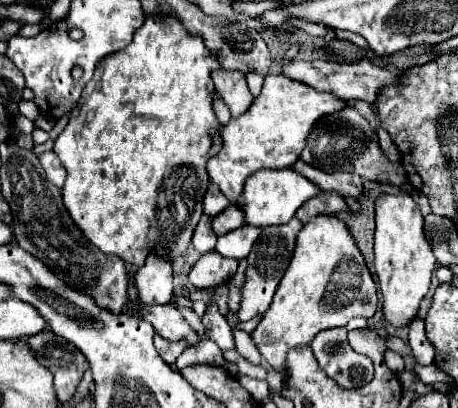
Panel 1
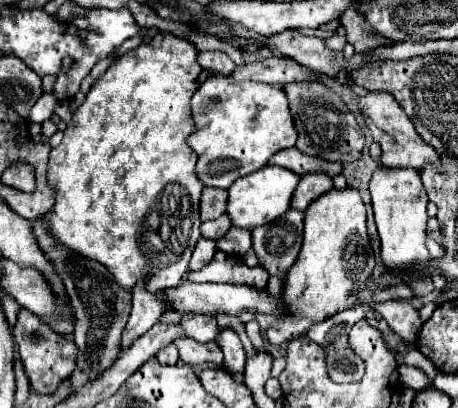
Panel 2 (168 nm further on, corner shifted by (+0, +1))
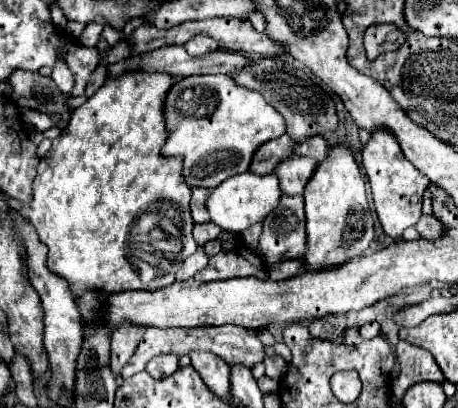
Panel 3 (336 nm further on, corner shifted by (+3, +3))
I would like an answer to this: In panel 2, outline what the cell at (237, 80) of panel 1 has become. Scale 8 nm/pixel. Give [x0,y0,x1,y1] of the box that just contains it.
[197,51,237,75]

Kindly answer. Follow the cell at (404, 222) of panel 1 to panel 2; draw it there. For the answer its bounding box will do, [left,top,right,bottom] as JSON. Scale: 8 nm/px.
[369,167,431,283]

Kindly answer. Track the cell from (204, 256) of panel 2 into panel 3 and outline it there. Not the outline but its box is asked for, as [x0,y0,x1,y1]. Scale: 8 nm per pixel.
[176,249,208,281]

